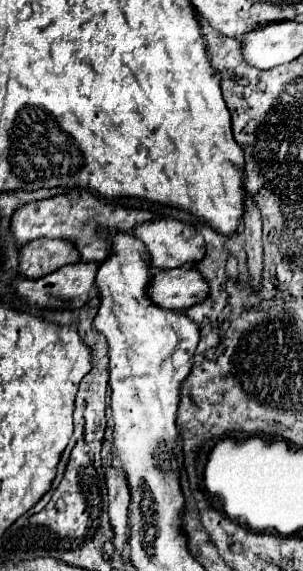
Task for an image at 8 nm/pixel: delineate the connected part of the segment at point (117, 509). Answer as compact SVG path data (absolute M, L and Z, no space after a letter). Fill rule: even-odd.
M112 465L106 471L106 485L108 485L108 515L114 531L114 549L118 555L124 553L124 543L128 539L128 505L130 493L126 479L118 465Z

